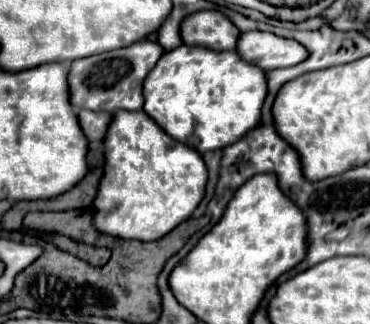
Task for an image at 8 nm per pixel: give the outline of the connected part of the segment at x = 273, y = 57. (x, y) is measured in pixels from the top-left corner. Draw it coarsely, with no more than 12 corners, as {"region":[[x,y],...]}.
{"region":[[243,32],[237,54],[265,70],[303,62],[309,52],[291,38]]}

